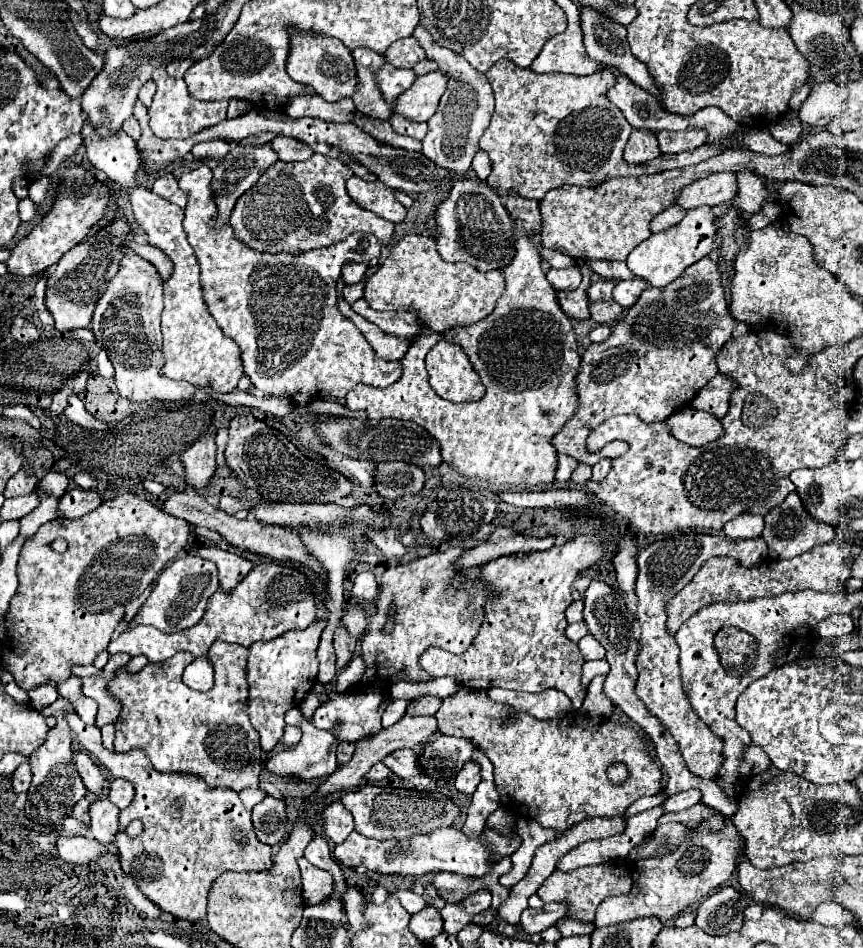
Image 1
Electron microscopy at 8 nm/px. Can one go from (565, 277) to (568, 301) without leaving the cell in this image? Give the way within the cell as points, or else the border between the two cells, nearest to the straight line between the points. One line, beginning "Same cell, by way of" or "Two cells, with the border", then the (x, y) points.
Two cells, with the border (557, 291), (574, 291), (582, 283), (583, 276), (579, 266)

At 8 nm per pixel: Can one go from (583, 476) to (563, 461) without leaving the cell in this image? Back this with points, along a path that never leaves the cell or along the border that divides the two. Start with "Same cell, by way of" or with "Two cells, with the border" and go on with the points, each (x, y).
Two cells, with the border (570, 480), (572, 472), (574, 472), (576, 466), (579, 465), (579, 463)

